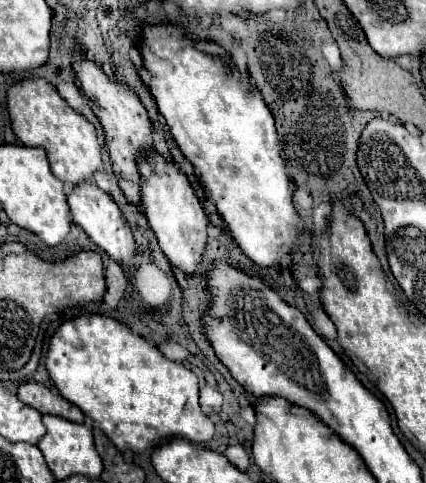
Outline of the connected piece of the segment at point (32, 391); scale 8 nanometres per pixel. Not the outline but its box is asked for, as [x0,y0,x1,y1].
[18,382,84,424]

